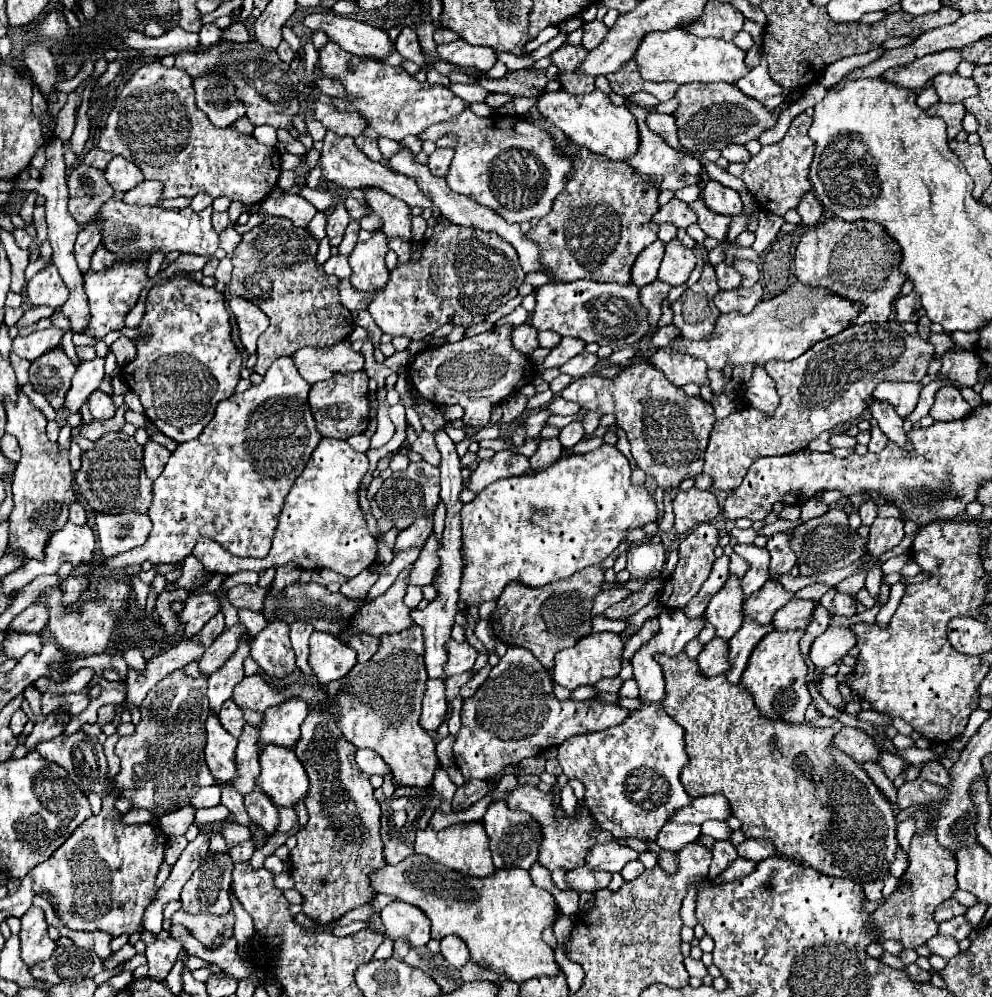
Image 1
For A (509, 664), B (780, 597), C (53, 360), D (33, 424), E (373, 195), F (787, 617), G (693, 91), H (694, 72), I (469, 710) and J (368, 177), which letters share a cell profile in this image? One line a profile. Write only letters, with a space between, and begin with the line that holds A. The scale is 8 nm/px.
A I
B
C
D
E
F
G
H
J

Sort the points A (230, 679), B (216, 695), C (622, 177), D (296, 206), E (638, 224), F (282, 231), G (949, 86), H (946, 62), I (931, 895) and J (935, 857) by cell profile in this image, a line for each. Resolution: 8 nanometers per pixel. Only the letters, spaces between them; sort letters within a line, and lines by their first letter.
A B
C E
D
F
G
H
I J

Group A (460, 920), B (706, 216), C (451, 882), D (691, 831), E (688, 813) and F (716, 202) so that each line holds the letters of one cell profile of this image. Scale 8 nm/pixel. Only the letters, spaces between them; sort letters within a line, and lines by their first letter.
A C
B
D
E
F

